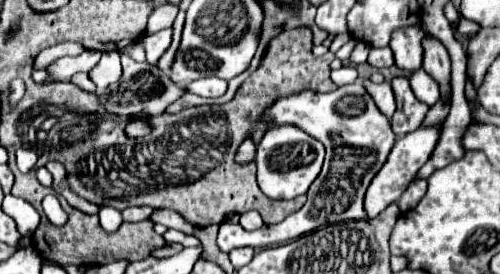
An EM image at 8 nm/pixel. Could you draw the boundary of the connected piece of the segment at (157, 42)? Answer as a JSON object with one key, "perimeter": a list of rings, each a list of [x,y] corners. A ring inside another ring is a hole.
{"perimeter":[[[162,29],[158,33],[146,33],[140,41],[144,43],[144,49],[146,49],[146,61],[154,65],[160,59],[160,55],[168,49],[172,41],[172,29]]]}

